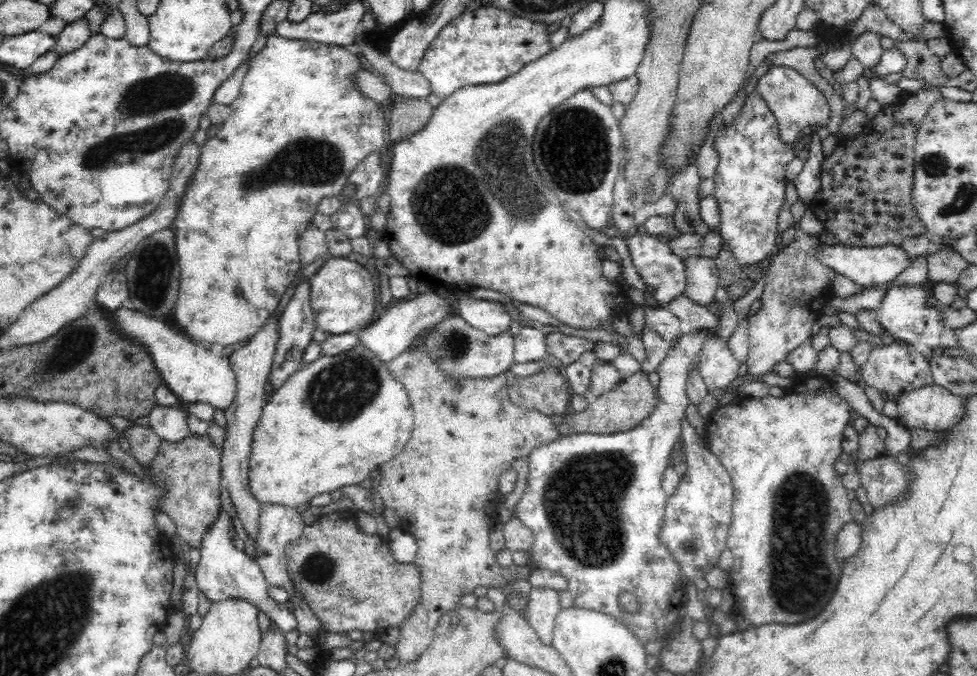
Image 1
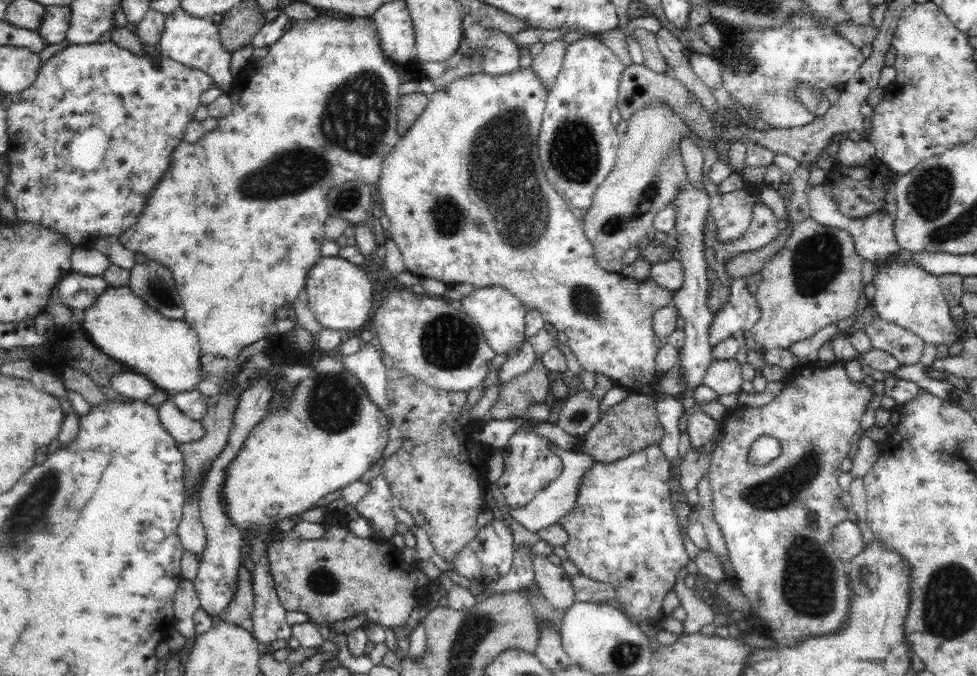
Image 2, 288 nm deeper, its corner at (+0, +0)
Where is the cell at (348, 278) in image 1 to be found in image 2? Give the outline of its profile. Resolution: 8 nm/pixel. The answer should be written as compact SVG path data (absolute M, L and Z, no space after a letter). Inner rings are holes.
M328 256L320 258L318 264L308 272L306 278L306 288L304 292L308 294L308 306L314 312L316 320L326 328L326 330L356 330L366 324L368 312L372 308L372 284L370 278L366 276L364 266L356 266L348 262L346 258L338 256Z

